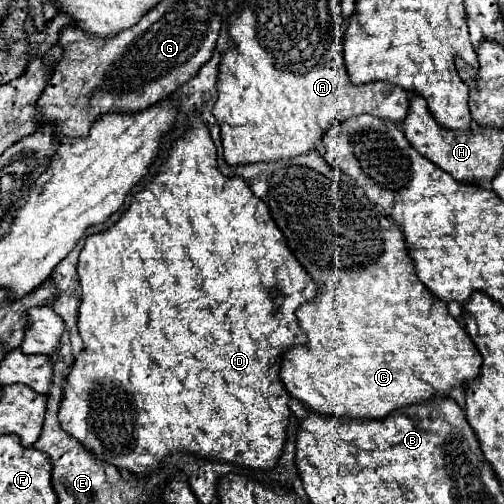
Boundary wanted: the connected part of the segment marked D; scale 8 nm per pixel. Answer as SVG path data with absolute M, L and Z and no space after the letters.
M199 117L187 119L187 131L183 137L173 141L171 151L161 165L161 171L149 181L131 201L129 209L119 217L115 225L109 229L89 235L87 243L79 255L79 317L77 327L83 339L83 349L75 357L71 371L65 379L65 391L59 407L61 427L79 439L85 447L89 447L103 461L113 463L117 469L125 469L129 473L149 473L143 463L163 463L163 459L173 451L195 453L203 459L211 461L229 461L235 465L251 467L251 469L271 469L277 465L283 443L287 439L285 427L289 423L289 393L285 391L279 379L279 357L285 349L293 345L305 345L307 337L301 331L295 311L299 305L307 303L317 295L317 283L309 277L309 273L301 267L295 255L289 251L287 241L275 221L269 215L269 209L263 199L257 199L245 179L233 175L227 177L217 169L215 161L215 145L209 137L205 123Z

